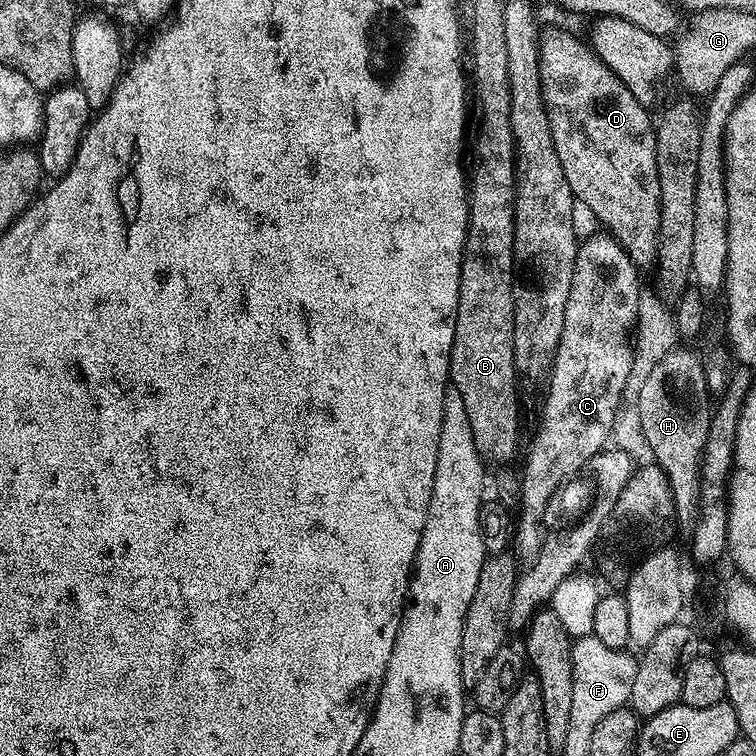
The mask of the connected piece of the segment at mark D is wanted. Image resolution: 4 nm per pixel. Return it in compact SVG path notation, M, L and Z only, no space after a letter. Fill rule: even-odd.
M548 32L539 37L540 49L540 93L544 99L544 107L548 109L550 134L554 138L554 150L558 150L558 162L562 162L562 174L566 174L566 182L570 182L570 190L575 199L585 204L602 223L607 231L615 237L624 248L624 253L638 266L655 265L656 242L658 238L658 222L660 221L660 187L658 186L658 162L656 161L656 130L653 117L648 117L649 109L626 90L624 83L607 68L592 51L587 43L584 44L576 36L568 32Z

